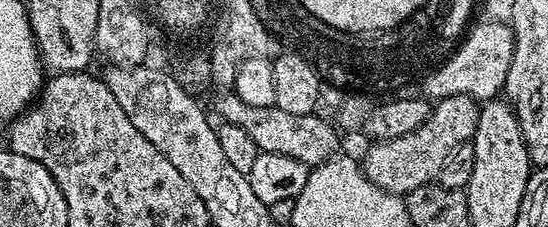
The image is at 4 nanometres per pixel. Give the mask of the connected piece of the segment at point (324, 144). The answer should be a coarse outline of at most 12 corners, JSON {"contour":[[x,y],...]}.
{"contour":[[233,92],[215,102],[259,151],[309,168],[338,151],[340,135],[318,113],[253,108]]}

